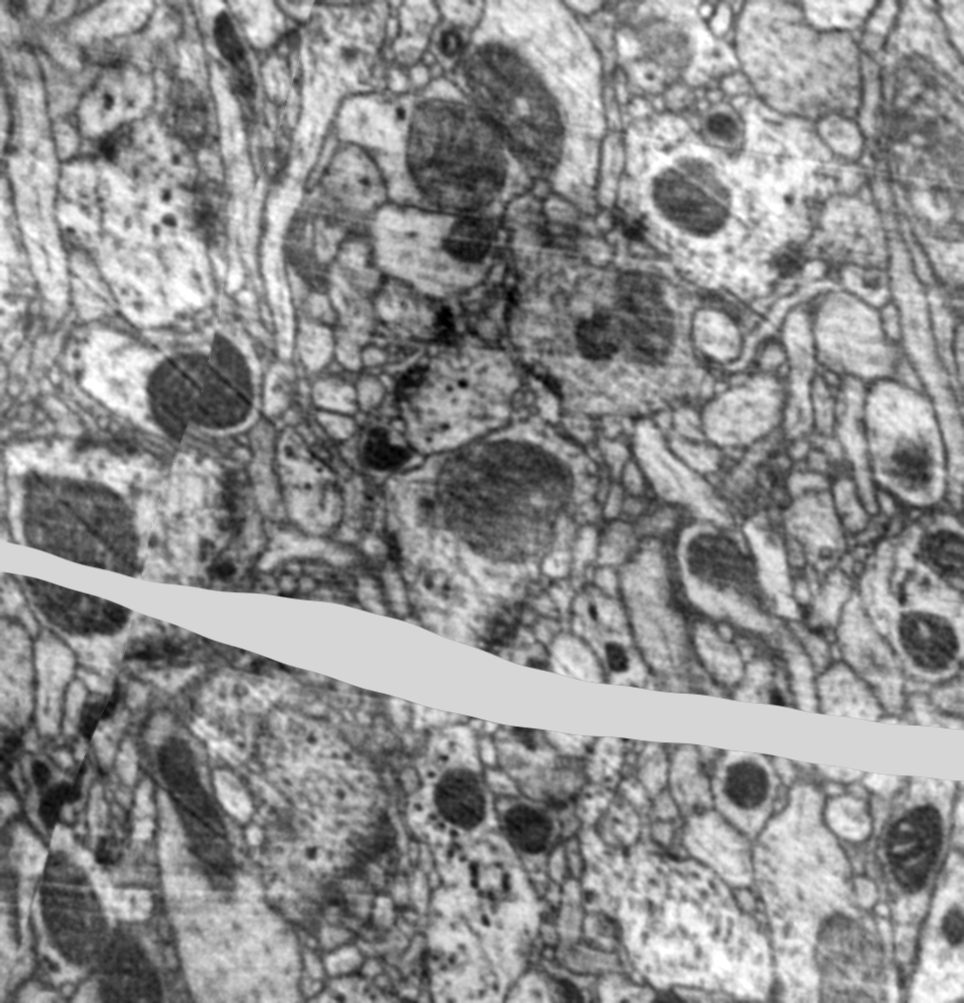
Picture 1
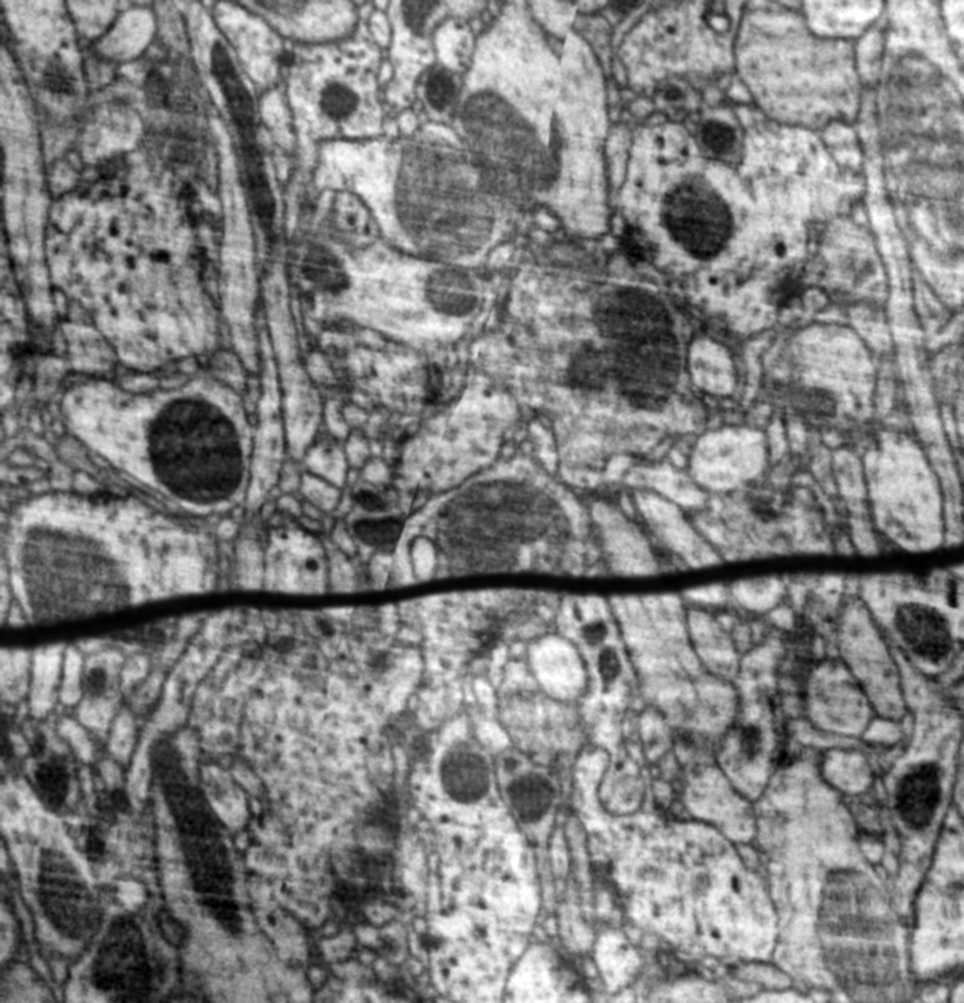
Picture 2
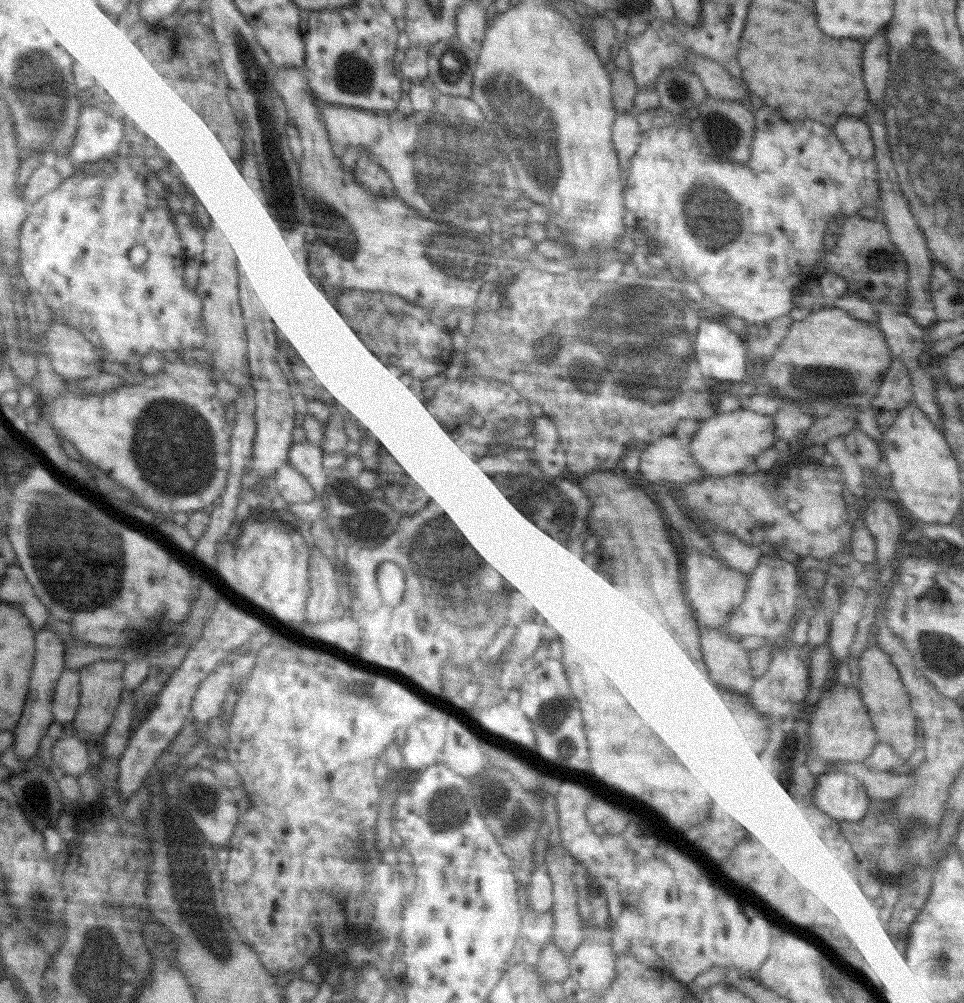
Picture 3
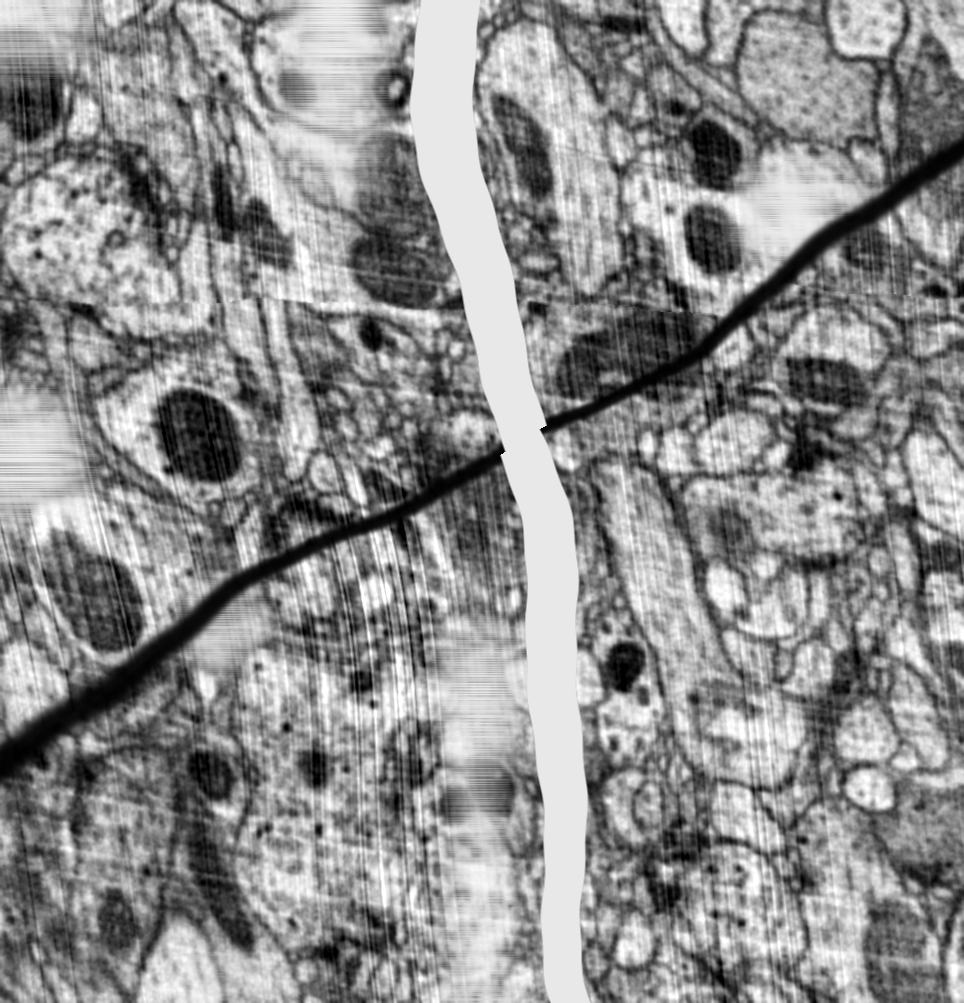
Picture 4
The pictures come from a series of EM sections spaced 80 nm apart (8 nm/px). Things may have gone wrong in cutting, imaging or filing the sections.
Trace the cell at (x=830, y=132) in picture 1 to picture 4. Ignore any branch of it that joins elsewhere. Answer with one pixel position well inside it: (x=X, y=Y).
(x=870, y=161)

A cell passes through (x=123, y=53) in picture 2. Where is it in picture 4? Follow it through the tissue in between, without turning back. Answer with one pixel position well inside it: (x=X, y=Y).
(x=118, y=5)

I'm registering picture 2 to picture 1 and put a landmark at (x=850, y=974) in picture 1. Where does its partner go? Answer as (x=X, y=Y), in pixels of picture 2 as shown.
(x=856, y=931)

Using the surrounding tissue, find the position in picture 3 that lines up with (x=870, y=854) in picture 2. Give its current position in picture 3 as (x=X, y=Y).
(x=868, y=886)

